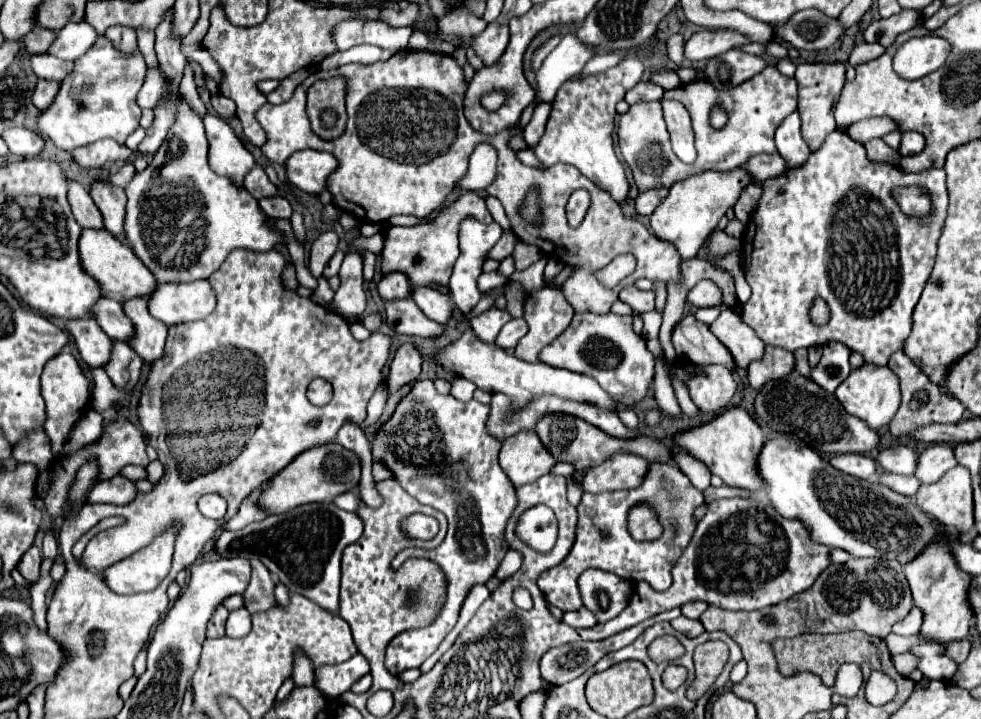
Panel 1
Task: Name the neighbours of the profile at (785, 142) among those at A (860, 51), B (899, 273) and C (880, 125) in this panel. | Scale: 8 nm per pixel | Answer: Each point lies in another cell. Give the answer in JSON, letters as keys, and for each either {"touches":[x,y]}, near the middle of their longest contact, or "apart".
{"A":"apart","B":{"touches":[801,164]},"C":"apart"}

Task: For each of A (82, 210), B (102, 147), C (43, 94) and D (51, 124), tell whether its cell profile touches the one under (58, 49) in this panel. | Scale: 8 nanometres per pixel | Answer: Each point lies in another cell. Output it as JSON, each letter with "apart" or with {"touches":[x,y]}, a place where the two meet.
{"A":"apart","B":"apart","C":"apart","D":{"touches":[90,49]}}

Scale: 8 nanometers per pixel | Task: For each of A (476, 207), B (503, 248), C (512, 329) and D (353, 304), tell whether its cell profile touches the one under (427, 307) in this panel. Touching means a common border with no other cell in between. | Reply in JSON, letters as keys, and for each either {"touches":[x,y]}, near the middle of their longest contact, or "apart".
{"A":{"touches":[422,286]},"B":"apart","C":"apart","D":"apart"}

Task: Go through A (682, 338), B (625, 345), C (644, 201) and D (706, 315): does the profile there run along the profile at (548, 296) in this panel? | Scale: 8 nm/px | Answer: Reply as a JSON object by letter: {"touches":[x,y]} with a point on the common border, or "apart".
{"A":"apart","B":{"touches":[556,337]},"C":"apart","D":"apart"}

